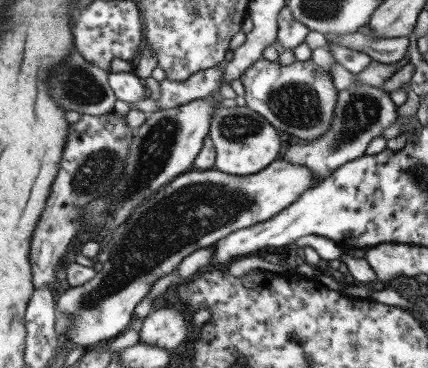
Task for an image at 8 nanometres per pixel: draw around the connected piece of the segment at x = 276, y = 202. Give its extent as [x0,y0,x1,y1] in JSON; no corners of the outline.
[56,157,318,349]

